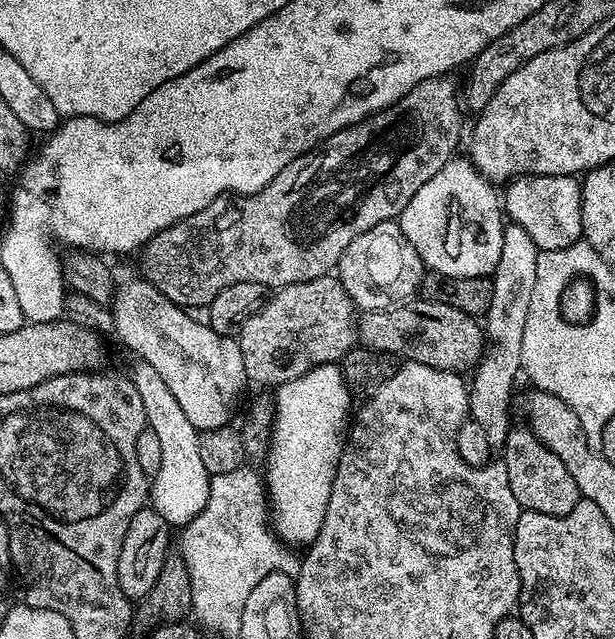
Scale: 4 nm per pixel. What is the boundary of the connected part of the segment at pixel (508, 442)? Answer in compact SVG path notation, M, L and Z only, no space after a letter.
M511 427L504 441L506 447L504 463L508 484L512 486L519 509L549 516L568 514L577 506L580 499L576 481L572 479L572 474L568 474L564 462L560 462L560 458L556 458L556 454L552 454L552 450L548 450L548 446L540 442L540 438L536 438L530 427L521 427Z

